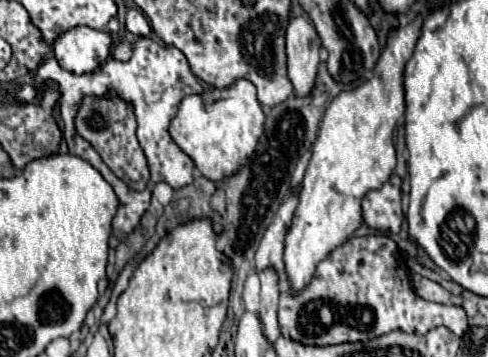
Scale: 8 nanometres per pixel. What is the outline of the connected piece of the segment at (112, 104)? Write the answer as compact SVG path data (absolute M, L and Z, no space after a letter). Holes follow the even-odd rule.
M87 96L83 99L81 107L75 117L75 128L81 137L87 140L98 152L102 160L109 165L109 169L123 179L131 189L143 191L149 181L149 165L143 155L143 149L137 141L137 123L131 105L127 105L121 99L106 99L102 97ZM94 114L99 114L105 122L105 129L93 129L89 125L89 119ZM111 157L117 157L115 161Z

